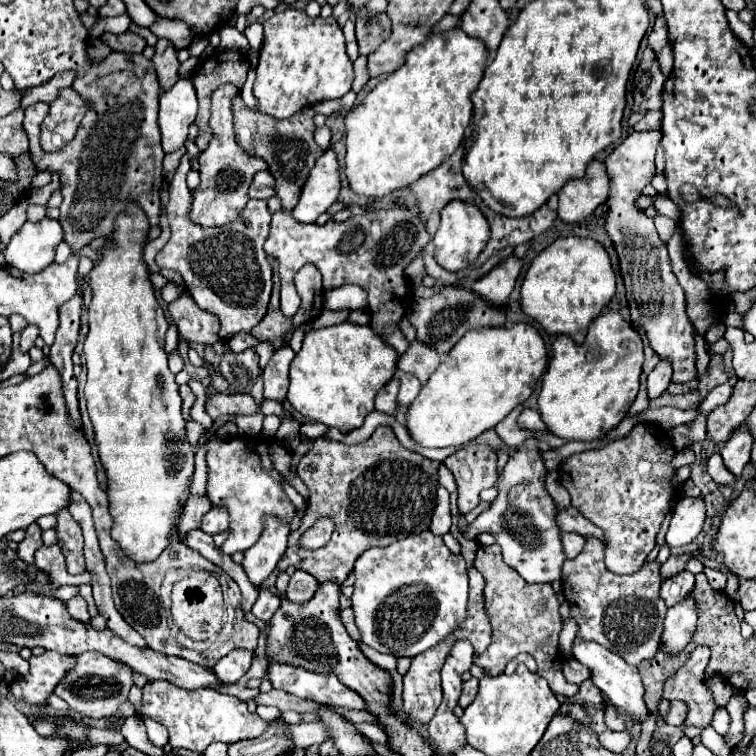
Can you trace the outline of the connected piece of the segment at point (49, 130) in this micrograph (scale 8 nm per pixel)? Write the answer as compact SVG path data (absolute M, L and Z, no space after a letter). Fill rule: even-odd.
M61 88L49 106L51 110L41 124L41 148L44 152L57 152L73 140L87 104L73 88Z

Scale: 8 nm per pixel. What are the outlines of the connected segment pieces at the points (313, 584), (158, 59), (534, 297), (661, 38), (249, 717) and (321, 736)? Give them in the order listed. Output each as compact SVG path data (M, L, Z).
M297 570L289 580L287 600L291 600L291 602L307 602L315 594L317 586L319 586L319 582L311 574L307 574L303 570Z
M161 38L155 44L155 56L153 56L153 64L159 76L159 84L161 90L171 88L177 82L177 68L179 68L179 60L177 60L177 50L173 46L171 40Z
M569 236L555 240L533 260L521 286L521 306L545 332L567 334L581 344L587 336L587 326L609 304L615 288L615 270L607 250L591 238Z
M659 16L659 18L655 20L653 30L651 30L651 34L647 36L647 40L649 40L649 46L651 46L655 52L659 52L663 46L667 46L667 24L665 24L663 16Z
M151 680L145 684L141 712L169 730L169 744L173 748L187 748L199 754L203 754L203 750L213 742L231 744L245 738L257 738L269 726L269 722L247 710L247 702L241 702L235 696L221 694L209 688L183 690L165 680Z
M317 722L311 724L289 724L293 730L293 742L299 744L299 748L309 748L313 744L321 744L323 740L327 740L327 730L321 728Z

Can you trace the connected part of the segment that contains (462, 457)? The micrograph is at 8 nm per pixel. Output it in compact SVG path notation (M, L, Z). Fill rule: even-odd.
M469 444L443 462L457 480L461 514L469 514L479 502L483 488L491 488L497 482L497 456L491 446Z

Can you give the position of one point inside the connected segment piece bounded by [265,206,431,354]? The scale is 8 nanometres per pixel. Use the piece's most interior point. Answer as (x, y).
(373, 252)

